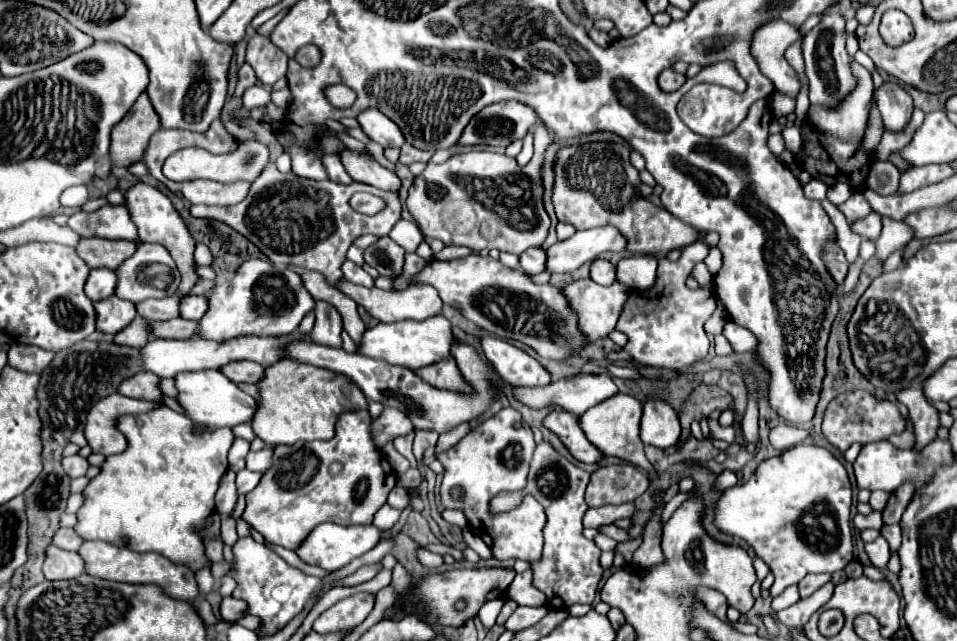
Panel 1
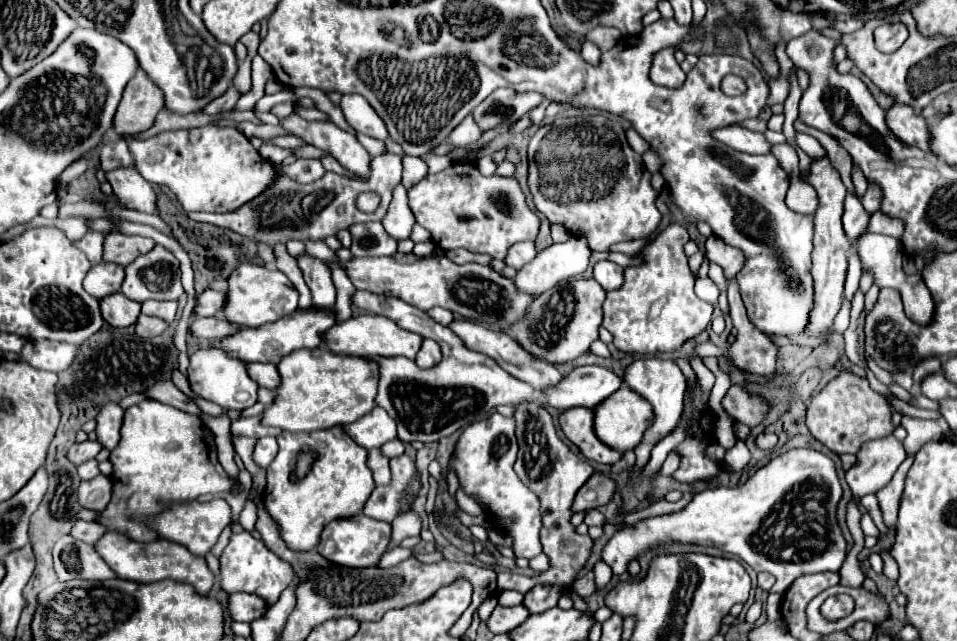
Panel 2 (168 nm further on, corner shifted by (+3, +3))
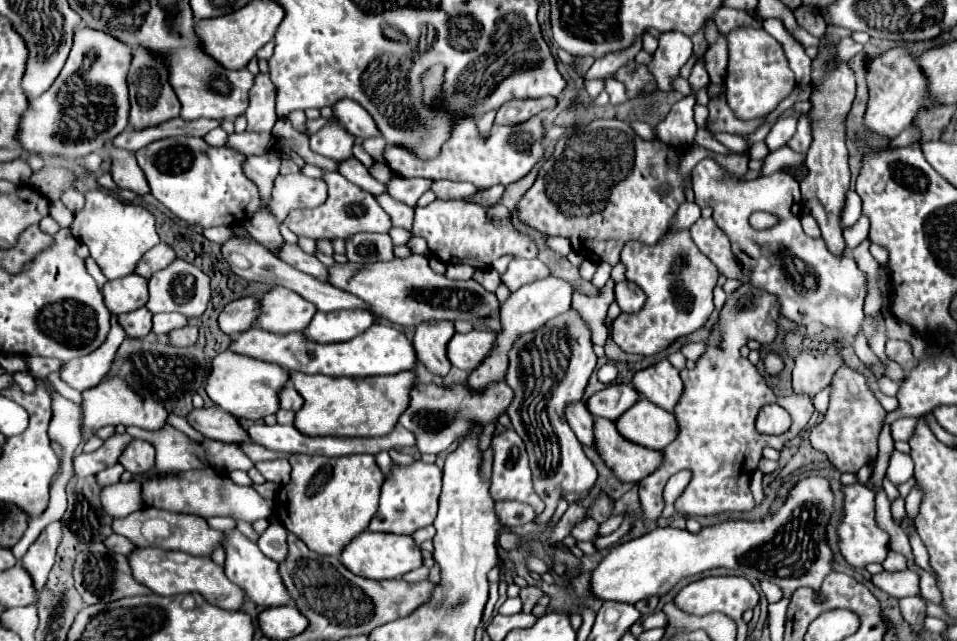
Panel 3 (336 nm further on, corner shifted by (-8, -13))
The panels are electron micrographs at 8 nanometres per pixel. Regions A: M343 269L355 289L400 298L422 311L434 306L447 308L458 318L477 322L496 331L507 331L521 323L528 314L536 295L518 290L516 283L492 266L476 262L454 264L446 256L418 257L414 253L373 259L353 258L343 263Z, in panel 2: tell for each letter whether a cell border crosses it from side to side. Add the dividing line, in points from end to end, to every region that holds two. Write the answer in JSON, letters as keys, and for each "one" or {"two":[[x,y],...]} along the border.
{"A":"one"}

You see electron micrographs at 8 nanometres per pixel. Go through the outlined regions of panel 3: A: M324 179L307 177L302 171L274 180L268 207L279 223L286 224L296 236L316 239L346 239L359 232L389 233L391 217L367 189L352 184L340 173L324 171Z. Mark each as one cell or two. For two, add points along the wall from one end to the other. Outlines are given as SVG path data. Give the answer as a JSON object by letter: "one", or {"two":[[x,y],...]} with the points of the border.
{"A":{"two":[[324,179],[327,187],[324,201],[312,208],[293,208],[284,217],[284,222]]}}

